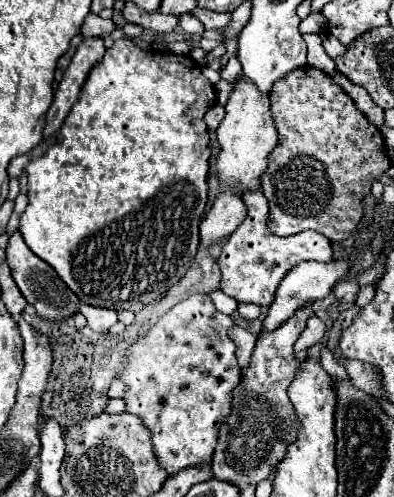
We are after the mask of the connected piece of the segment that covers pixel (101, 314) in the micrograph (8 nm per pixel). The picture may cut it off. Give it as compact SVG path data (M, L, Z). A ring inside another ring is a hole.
M80 304L80 312L84 314L84 318L88 320L88 326L98 332L98 334L106 334L110 326L114 326L118 322L116 310L108 310L108 308L96 308L96 306L88 306L88 304Z

